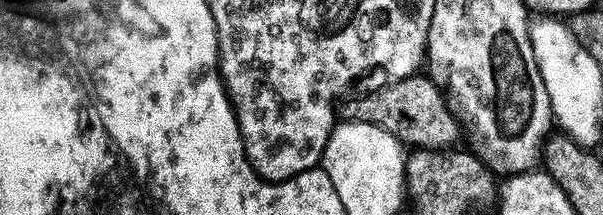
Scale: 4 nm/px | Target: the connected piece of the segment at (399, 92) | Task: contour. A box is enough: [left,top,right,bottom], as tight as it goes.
[346,73,460,151]

